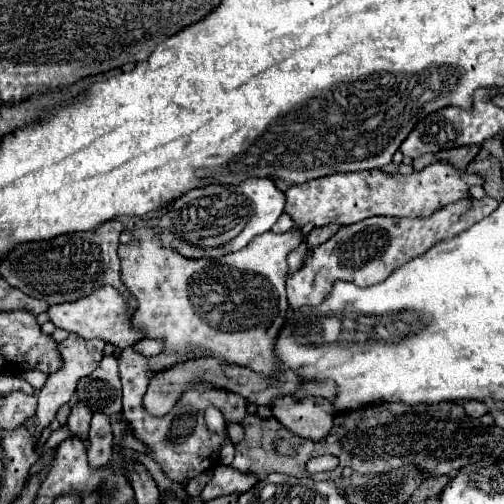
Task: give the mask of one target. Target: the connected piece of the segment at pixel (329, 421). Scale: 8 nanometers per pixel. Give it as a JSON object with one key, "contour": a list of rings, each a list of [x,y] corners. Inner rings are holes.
{"contour":[[[289,395],[273,403],[273,415],[295,435],[311,441],[321,441],[333,425],[333,407],[329,399],[307,395],[303,401],[293,401]]]}

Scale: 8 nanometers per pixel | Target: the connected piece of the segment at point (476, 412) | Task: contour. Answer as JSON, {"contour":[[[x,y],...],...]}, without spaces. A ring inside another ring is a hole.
{"contour":[[[467,401],[467,403],[463,403],[463,409],[471,417],[481,417],[487,413],[489,407],[487,407],[487,403],[481,403],[481,401]]]}

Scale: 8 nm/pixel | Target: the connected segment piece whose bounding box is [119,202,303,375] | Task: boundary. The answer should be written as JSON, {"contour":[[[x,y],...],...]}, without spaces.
{"contour":[[[173,202],[157,210],[147,221],[139,221],[133,229],[137,243],[121,245],[121,275],[127,289],[137,295],[139,307],[131,319],[131,325],[139,329],[147,339],[163,341],[163,353],[189,355],[193,351],[201,351],[203,357],[213,357],[231,365],[255,369],[255,365],[263,365],[263,375],[271,371],[271,339],[275,339],[275,331],[283,325],[283,315],[287,313],[287,297],[285,297],[285,279],[287,279],[287,253],[297,249],[303,241],[301,229],[293,227],[281,235],[267,231],[261,237],[255,237],[245,249],[225,255],[221,259],[183,259],[177,251],[167,247],[159,247],[159,239],[155,239],[155,231],[149,227],[149,221],[161,217],[171,209]]]}

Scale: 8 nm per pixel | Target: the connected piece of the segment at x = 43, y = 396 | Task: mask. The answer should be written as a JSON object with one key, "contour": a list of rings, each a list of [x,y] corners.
{"contour":[[[69,333],[69,337],[59,343],[59,353],[63,355],[65,365],[63,365],[55,375],[49,375],[49,379],[45,381],[43,389],[41,389],[39,395],[37,395],[39,407],[37,407],[37,413],[35,413],[35,433],[33,433],[33,441],[37,441],[39,435],[41,435],[41,431],[51,425],[51,421],[55,419],[57,409],[59,409],[61,405],[69,403],[69,399],[71,399],[73,393],[75,393],[77,381],[79,381],[81,377],[85,377],[85,375],[91,375],[91,373],[99,367],[99,361],[101,361],[101,357],[103,357],[103,347],[105,347],[103,341],[99,341],[99,339],[87,341],[87,339],[83,339],[83,337],[75,335],[75,333]]]}

